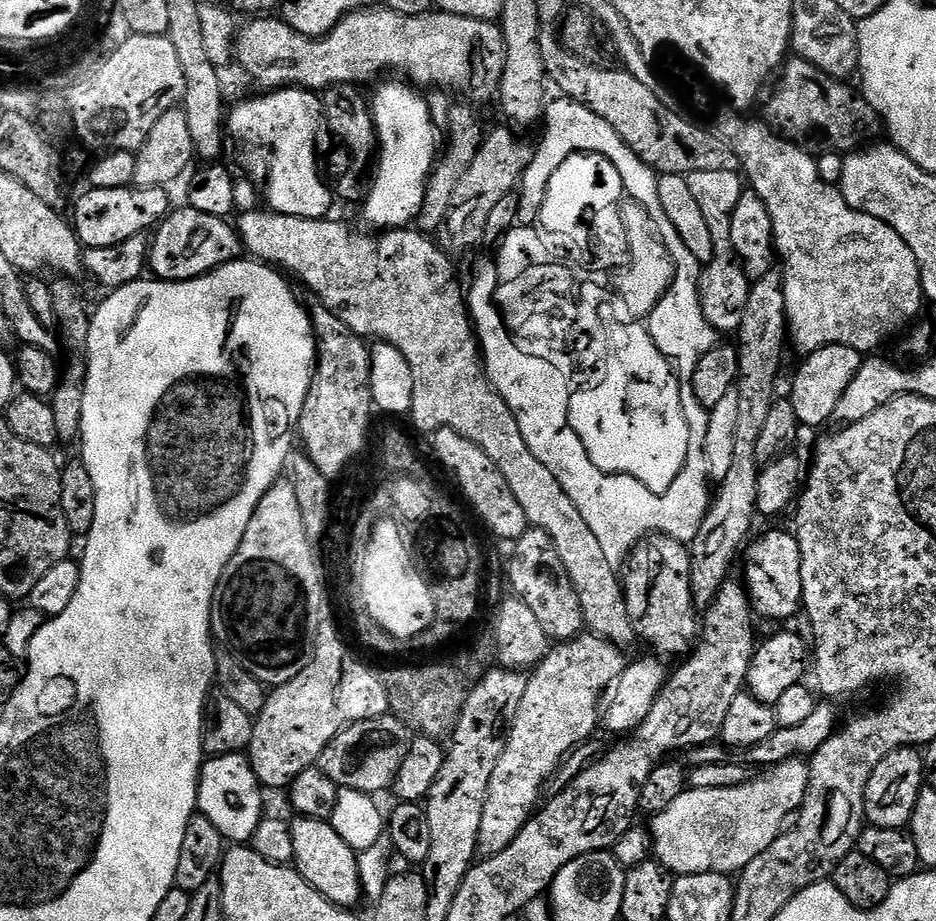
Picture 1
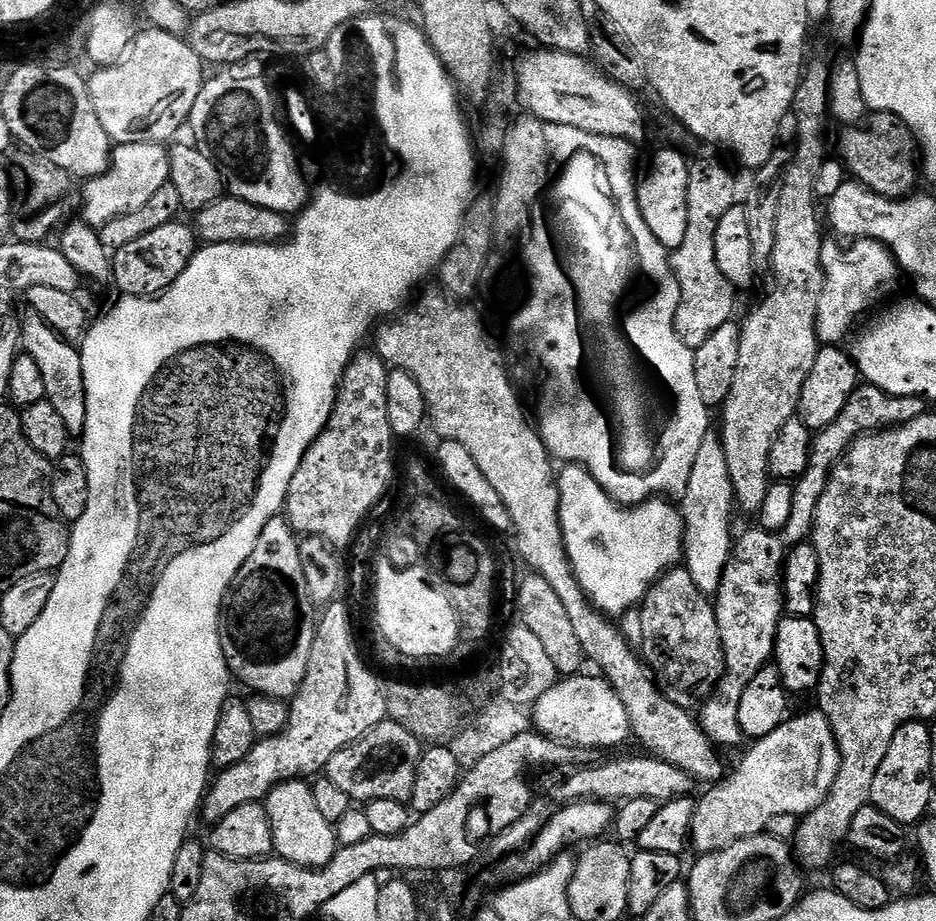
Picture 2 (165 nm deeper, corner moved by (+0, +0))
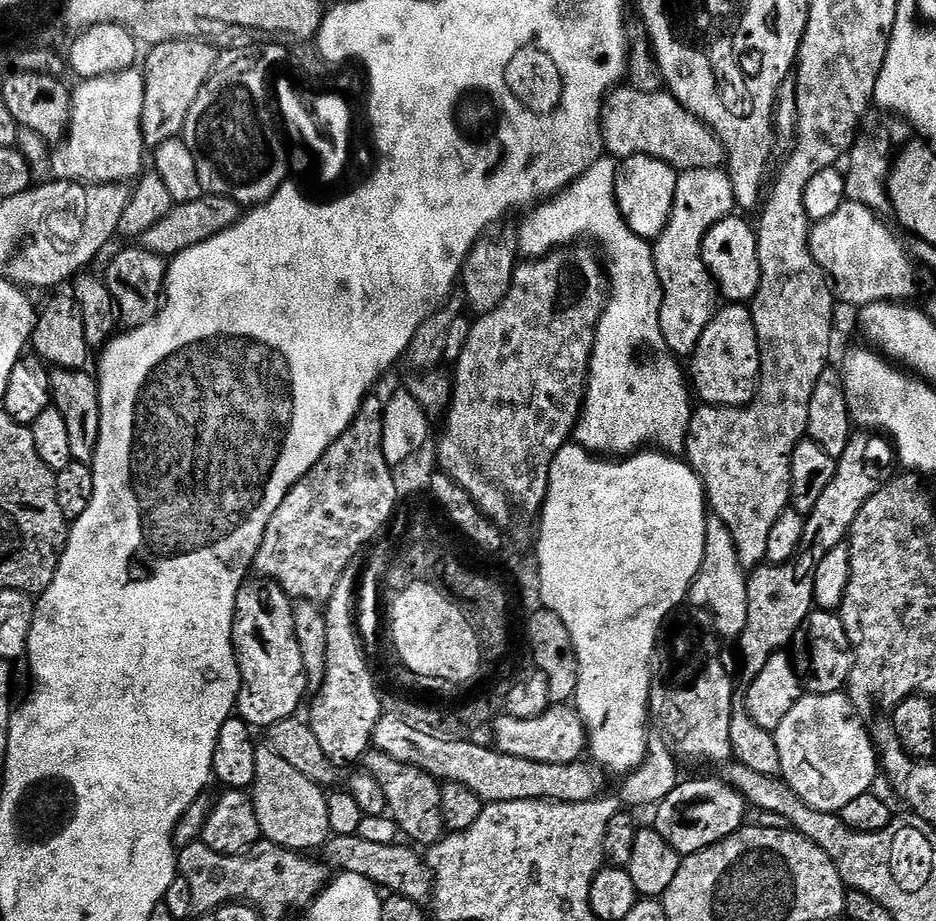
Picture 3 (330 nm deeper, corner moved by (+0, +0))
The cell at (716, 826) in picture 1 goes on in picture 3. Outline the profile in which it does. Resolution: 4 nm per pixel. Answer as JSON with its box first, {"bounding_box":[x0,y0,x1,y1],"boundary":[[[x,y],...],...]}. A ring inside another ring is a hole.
{"bounding_box":[774,692,878,814],"boundary":[[[835,692],[829,696],[801,695],[800,701],[782,718],[782,726],[774,733],[780,763],[780,776],[784,783],[810,806],[819,812],[835,812],[837,814],[846,806],[846,802],[858,798],[861,794],[873,791],[872,783],[878,776],[878,753],[876,745],[867,727],[862,728],[856,721],[857,713],[844,692]]]}

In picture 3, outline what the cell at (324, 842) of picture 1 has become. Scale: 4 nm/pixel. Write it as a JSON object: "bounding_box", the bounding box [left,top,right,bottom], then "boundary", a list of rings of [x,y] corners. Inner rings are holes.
{"bounding_box":[250,746,332,854],"boundary":[[[267,746],[256,749],[256,780],[251,786],[250,795],[253,808],[257,812],[261,837],[270,843],[308,854],[312,852],[311,848],[323,849],[332,839],[329,797],[325,789],[310,782],[306,774],[298,774],[294,766],[289,766],[282,758],[278,758],[278,754],[271,752]]]}

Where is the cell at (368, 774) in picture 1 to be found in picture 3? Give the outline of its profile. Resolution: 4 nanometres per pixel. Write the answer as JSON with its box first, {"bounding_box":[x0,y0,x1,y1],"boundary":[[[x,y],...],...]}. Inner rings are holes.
{"bounding_box":[363,750,446,846],"boundary":[[[372,750],[363,757],[363,767],[374,777],[382,786],[382,790],[388,799],[388,807],[391,815],[396,823],[402,829],[403,835],[408,835],[409,841],[415,842],[417,845],[431,846],[437,844],[445,835],[446,829],[443,823],[437,824],[416,824],[423,818],[424,812],[428,812],[428,816],[432,820],[439,821],[441,819],[441,787],[432,777],[427,776],[425,772],[419,772],[417,768],[412,768],[408,764],[398,762],[394,758],[390,758],[388,754]]]}

